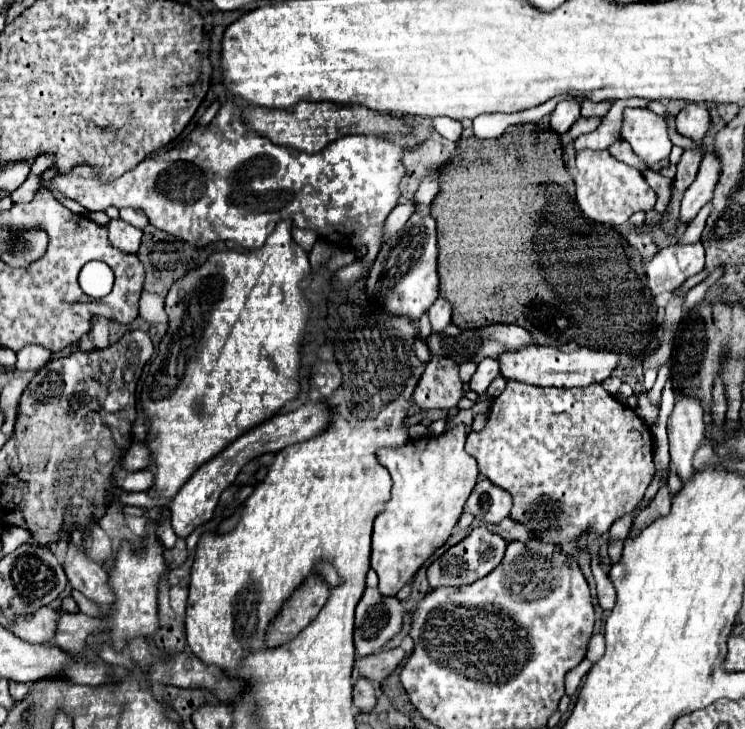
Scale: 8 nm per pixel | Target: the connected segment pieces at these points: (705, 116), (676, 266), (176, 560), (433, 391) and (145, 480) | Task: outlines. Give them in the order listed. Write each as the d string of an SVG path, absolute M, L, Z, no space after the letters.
M687 103L687 107L677 115L677 131L683 137L691 137L693 141L701 143L709 129L709 121L709 111L703 103Z
M701 243L671 245L645 265L651 295L667 293L681 287L689 277L697 275L705 267L705 251Z
M177 539L177 549L167 549L165 551L167 563L169 567L179 567L185 559L187 559L187 547L185 547L185 539Z
M431 357L415 387L413 403L419 409L451 409L463 397L459 367L447 357Z
M149 469L127 473L127 477L121 481L123 491L147 491L153 485L153 473Z

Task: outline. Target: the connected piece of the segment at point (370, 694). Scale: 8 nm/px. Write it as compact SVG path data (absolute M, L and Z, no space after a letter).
M359 677L353 685L353 703L361 709L361 711L371 711L373 705L375 705L377 697L375 697L375 691L373 691L373 685L371 681Z

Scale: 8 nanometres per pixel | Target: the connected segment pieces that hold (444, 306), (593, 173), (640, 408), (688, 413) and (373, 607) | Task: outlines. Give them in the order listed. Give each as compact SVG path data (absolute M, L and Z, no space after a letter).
M439 297L429 309L429 321L431 321L431 329L435 333L441 333L451 323L451 305Z
M583 149L577 153L577 205L583 215L603 225L623 225L633 213L651 213L655 209L655 191L649 189L643 173L609 155L609 151Z
M647 391L645 393L639 393L637 397L637 409L635 413L639 415L639 419L647 425L651 425L655 419L657 419L657 413L659 413L659 405L657 403L651 403Z
M679 397L675 409L669 415L669 451L671 463L677 467L677 475L683 483L695 475L693 455L705 439L705 415L697 399Z
M367 587L355 611L355 651L359 657L373 655L403 627L405 605L397 597L385 597Z

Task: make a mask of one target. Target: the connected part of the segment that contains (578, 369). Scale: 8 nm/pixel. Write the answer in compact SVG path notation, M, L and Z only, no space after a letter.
M567 343L559 347L529 345L519 351L507 351L499 357L501 375L505 379L515 379L541 387L585 387L591 383L601 383L607 377L611 377L617 363L619 363L619 353L593 351L587 347L579 347L577 343Z

